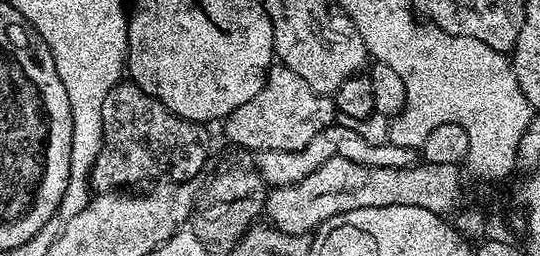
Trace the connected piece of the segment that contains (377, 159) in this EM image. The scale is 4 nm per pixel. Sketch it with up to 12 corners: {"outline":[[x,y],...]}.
{"outline":[[332,123],[301,151],[253,161],[268,186],[295,185],[329,159],[407,169],[416,150]]}

